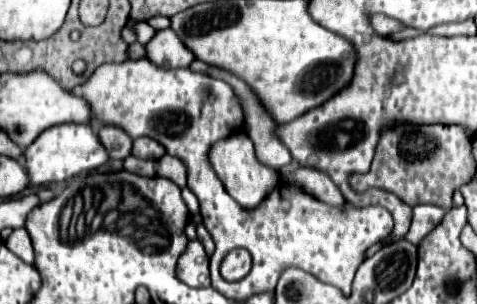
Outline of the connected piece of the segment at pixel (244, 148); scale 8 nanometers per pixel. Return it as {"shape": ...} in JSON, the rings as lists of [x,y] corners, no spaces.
{"shape":[[[238,132],[219,140],[219,144],[211,147],[209,160],[215,166],[215,172],[219,174],[223,186],[227,186],[227,192],[241,206],[255,206],[255,202],[261,202],[277,186],[277,172],[273,168],[271,172],[262,172],[262,164],[255,157],[254,145],[245,133]]]}

